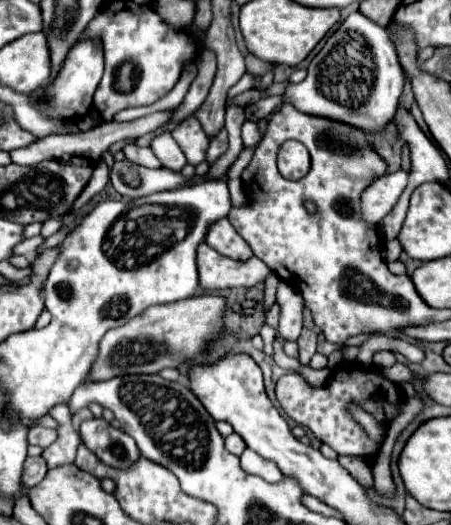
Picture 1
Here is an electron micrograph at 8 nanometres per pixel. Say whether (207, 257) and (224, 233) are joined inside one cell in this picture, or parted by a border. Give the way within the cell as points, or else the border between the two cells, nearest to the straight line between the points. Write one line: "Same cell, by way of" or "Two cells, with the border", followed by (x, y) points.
Two cells, with the border (205, 242), (210, 247), (216, 249), (218, 253), (222, 253), (222, 255), (226, 255), (226, 257), (234, 261), (246, 262), (254, 256)

